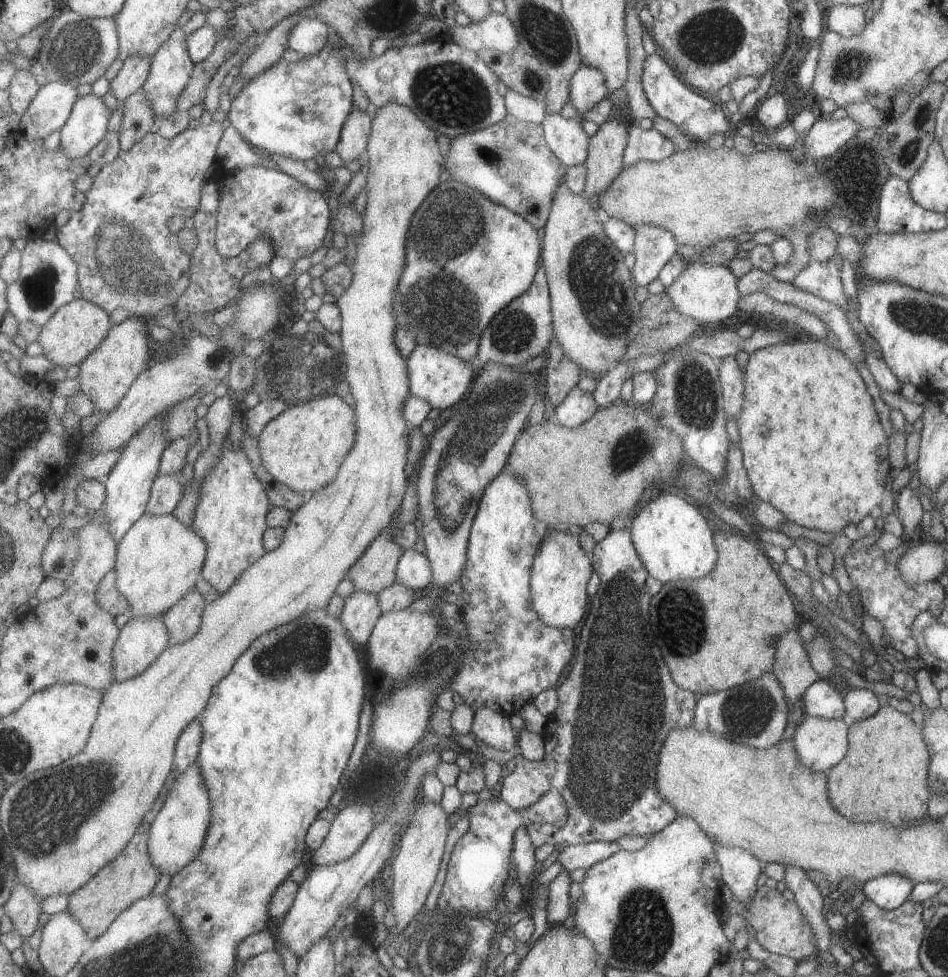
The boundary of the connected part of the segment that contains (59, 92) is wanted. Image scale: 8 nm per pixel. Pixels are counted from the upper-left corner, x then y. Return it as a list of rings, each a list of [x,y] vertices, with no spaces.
[[[52,81],[51,84],[43,86],[42,91],[34,100],[33,106],[23,117],[21,130],[30,139],[45,139],[54,132],[62,132],[69,124],[77,103],[81,100],[80,90],[75,85],[66,81]]]

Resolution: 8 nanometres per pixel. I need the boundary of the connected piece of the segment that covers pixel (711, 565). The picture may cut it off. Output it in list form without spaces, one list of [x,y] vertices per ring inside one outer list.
[[[662,494],[654,500],[642,502],[633,516],[632,540],[649,576],[663,584],[670,580],[702,578],[714,571],[719,555],[714,543],[715,532],[702,516],[696,504],[686,502],[676,494]]]

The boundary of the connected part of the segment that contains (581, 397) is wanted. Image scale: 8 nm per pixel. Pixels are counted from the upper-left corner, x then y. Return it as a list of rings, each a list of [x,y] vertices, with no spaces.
[[[576,388],[567,400],[557,408],[555,419],[567,428],[578,428],[591,420],[601,410],[592,393]]]

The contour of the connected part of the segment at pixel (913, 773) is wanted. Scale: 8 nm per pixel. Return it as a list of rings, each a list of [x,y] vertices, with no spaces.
[[[882,706],[879,712],[867,720],[850,722],[848,753],[826,773],[830,803],[850,822],[886,820],[892,824],[900,824],[924,820],[927,818],[932,794],[929,788],[929,765],[929,750],[926,749],[922,728],[913,722],[910,714],[890,706]]]

